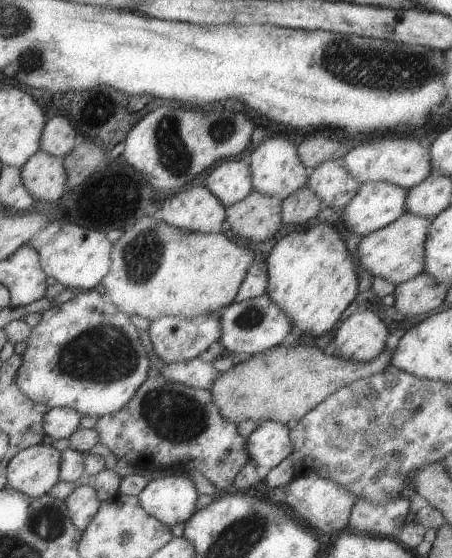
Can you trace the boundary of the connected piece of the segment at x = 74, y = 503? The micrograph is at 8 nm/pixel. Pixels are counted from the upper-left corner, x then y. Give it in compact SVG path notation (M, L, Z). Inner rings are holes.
M89 485L76 487L65 502L73 525L82 532L89 527L101 503L96 489Z

